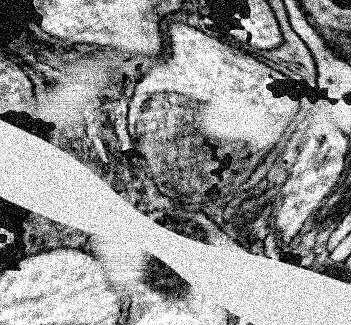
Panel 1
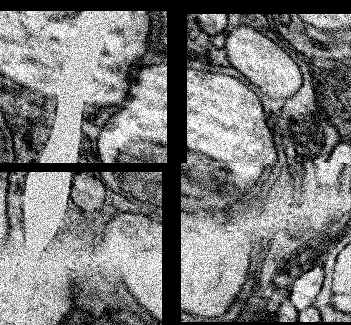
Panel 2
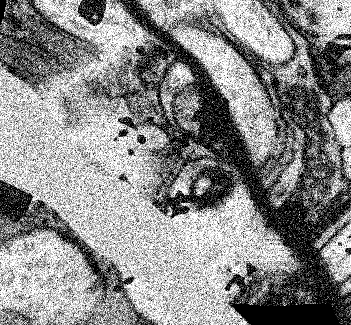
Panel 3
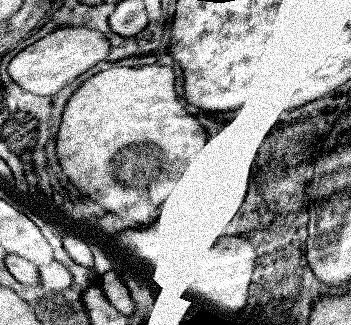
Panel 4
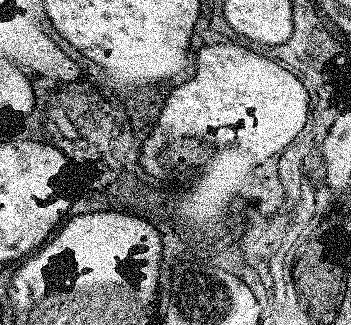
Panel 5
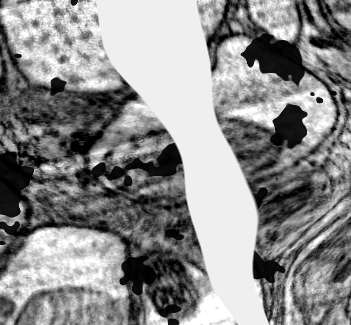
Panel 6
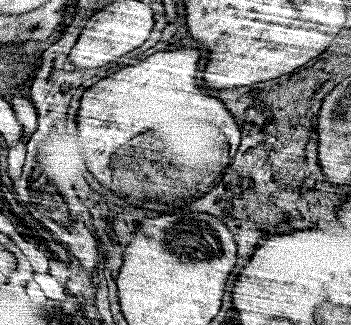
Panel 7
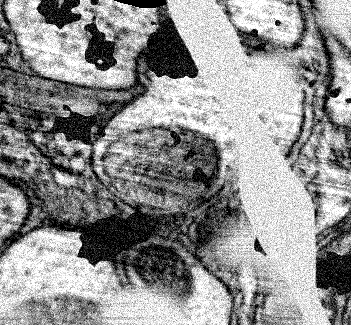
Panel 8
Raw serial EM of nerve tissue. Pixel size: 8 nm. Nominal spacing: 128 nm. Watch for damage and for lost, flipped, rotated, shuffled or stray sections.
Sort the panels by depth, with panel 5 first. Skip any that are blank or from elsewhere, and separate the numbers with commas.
5, 6, 8, 1, 7, 3, 2, 4

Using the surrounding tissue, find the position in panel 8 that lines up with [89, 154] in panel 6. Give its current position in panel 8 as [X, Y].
[106, 150]

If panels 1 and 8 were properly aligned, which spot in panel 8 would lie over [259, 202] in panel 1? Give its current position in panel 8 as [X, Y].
[226, 222]

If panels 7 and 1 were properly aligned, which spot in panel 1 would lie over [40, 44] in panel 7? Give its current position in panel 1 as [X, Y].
[316, 31]

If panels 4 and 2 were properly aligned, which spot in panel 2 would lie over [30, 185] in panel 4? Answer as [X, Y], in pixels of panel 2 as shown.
[288, 179]

